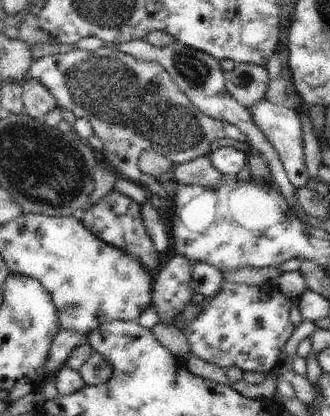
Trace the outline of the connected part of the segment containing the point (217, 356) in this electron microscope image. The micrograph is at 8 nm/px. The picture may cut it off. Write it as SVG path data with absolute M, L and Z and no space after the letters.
M222 281L212 297L204 297L200 311L182 325L182 333L190 343L190 353L206 363L270 375L278 369L282 349L296 329L288 319L290 307L292 301L282 297L274 285L248 287Z

